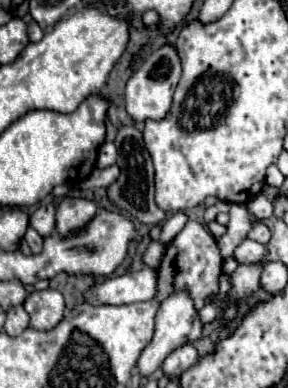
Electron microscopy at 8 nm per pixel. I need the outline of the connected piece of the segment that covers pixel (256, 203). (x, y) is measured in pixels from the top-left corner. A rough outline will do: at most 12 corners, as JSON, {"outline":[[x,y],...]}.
{"outline":[[262,194],[246,206],[260,220],[272,216],[272,204]]}

